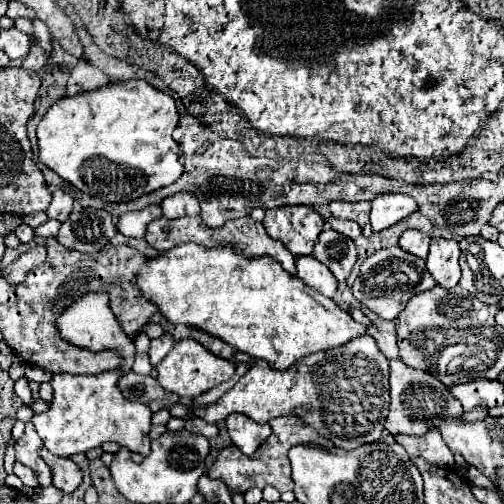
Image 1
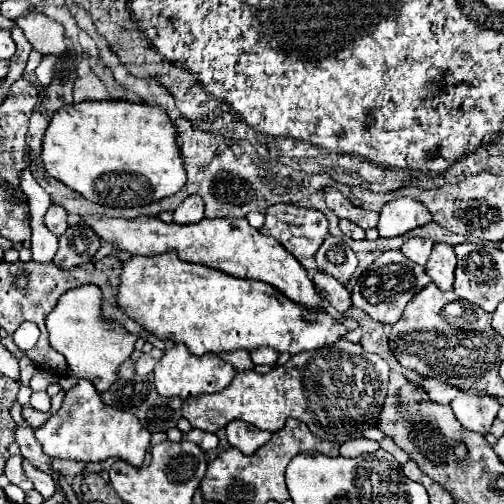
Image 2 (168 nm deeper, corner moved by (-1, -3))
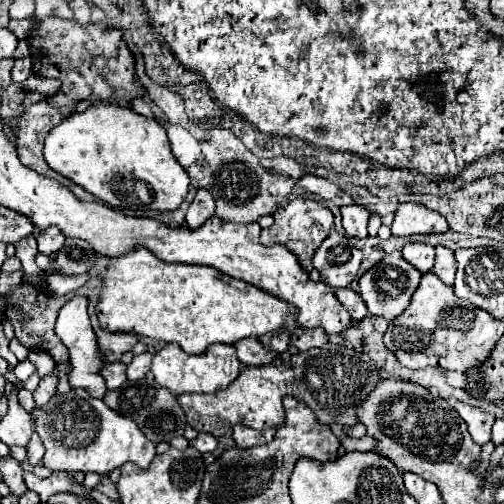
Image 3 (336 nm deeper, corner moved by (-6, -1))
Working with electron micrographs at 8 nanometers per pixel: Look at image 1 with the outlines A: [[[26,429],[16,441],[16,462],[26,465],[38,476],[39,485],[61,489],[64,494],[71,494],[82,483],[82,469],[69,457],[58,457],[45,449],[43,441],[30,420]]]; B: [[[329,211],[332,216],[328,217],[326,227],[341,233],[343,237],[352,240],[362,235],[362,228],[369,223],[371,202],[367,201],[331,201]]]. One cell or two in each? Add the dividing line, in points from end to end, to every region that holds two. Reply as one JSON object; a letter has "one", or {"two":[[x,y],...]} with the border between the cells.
{"A":{"two":[[44,448],[39,452],[39,455],[51,469],[52,484]]},"B":{"two":[[332,216],[353,220],[360,228]]}}

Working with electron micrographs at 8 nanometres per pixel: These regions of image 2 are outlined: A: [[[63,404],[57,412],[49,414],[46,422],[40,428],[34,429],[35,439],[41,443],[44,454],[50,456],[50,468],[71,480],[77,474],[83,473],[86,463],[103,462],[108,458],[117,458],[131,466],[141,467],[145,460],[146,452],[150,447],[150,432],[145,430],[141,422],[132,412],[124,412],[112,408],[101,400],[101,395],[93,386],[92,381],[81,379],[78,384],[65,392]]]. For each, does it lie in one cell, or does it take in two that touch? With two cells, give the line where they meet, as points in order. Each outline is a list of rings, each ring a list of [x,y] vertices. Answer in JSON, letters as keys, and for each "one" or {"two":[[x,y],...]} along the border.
{"A":{"two":[[50,457],[68,459],[85,463]]}}

